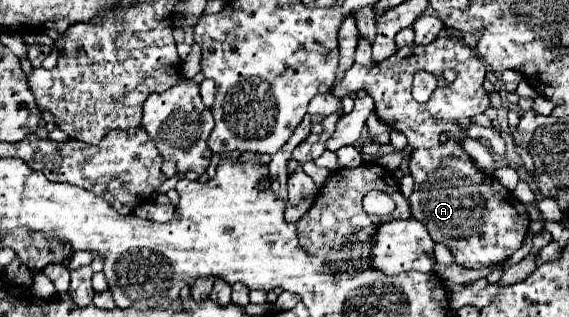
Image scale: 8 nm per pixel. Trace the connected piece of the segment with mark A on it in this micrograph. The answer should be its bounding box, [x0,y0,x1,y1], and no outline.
[333,37,529,269]

